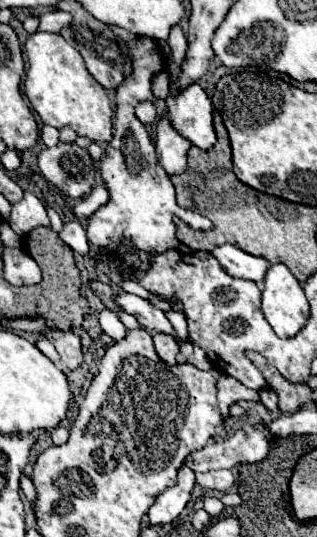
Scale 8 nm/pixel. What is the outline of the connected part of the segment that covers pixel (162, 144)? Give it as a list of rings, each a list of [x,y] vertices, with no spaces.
[[[160,119],[158,137],[156,137],[156,155],[162,169],[172,177],[184,173],[188,165],[188,149],[190,143],[176,133],[168,119]]]

